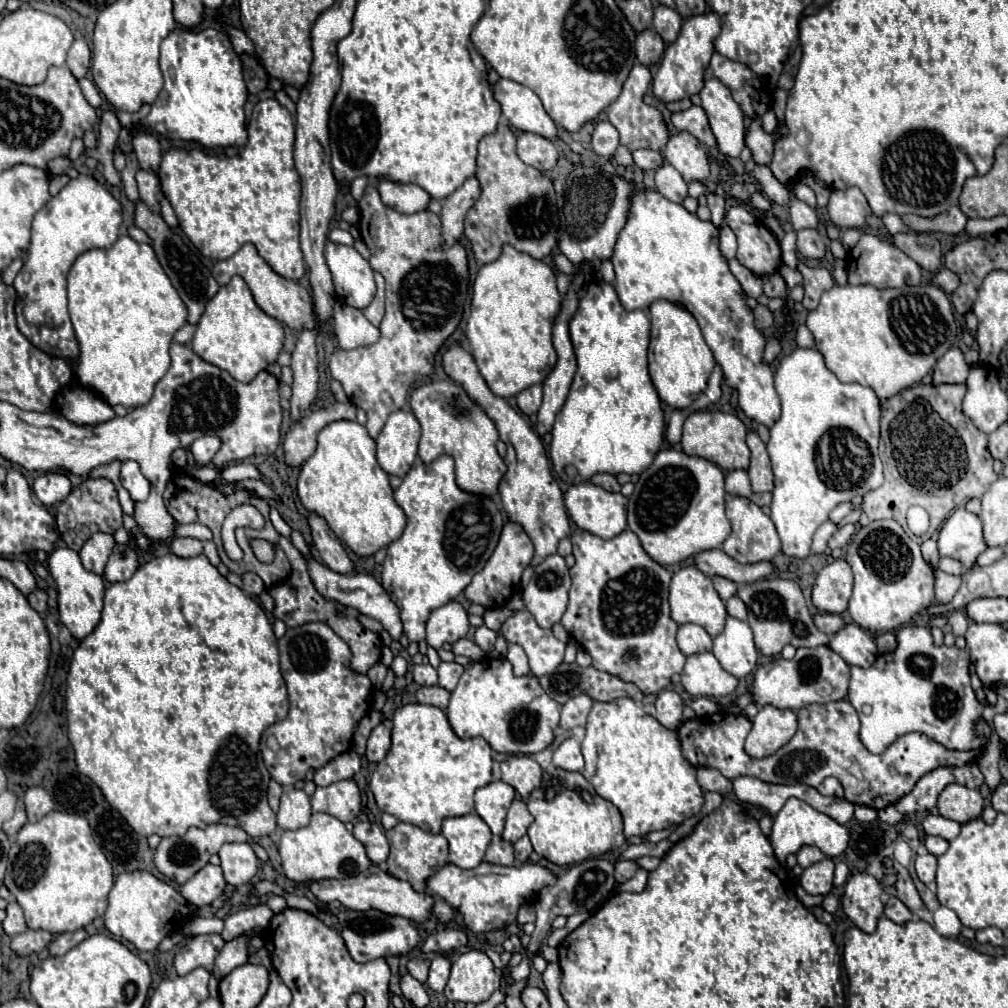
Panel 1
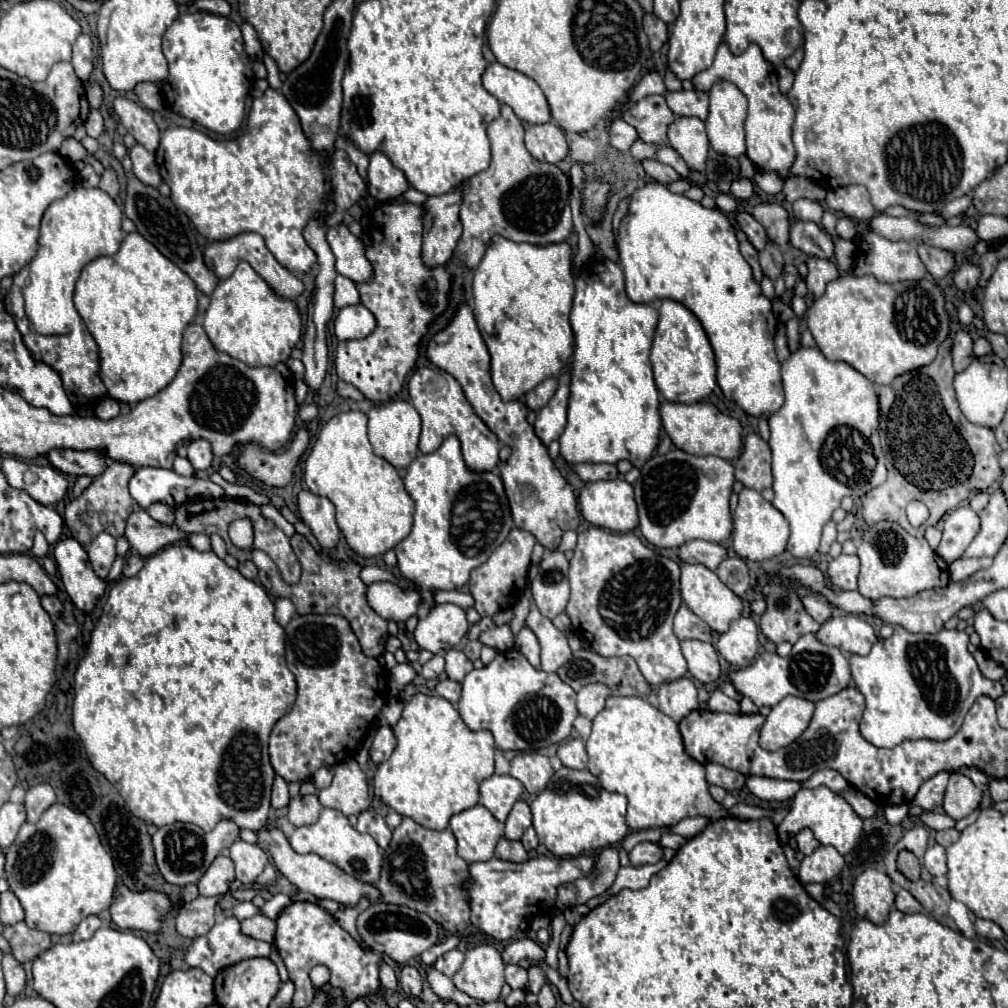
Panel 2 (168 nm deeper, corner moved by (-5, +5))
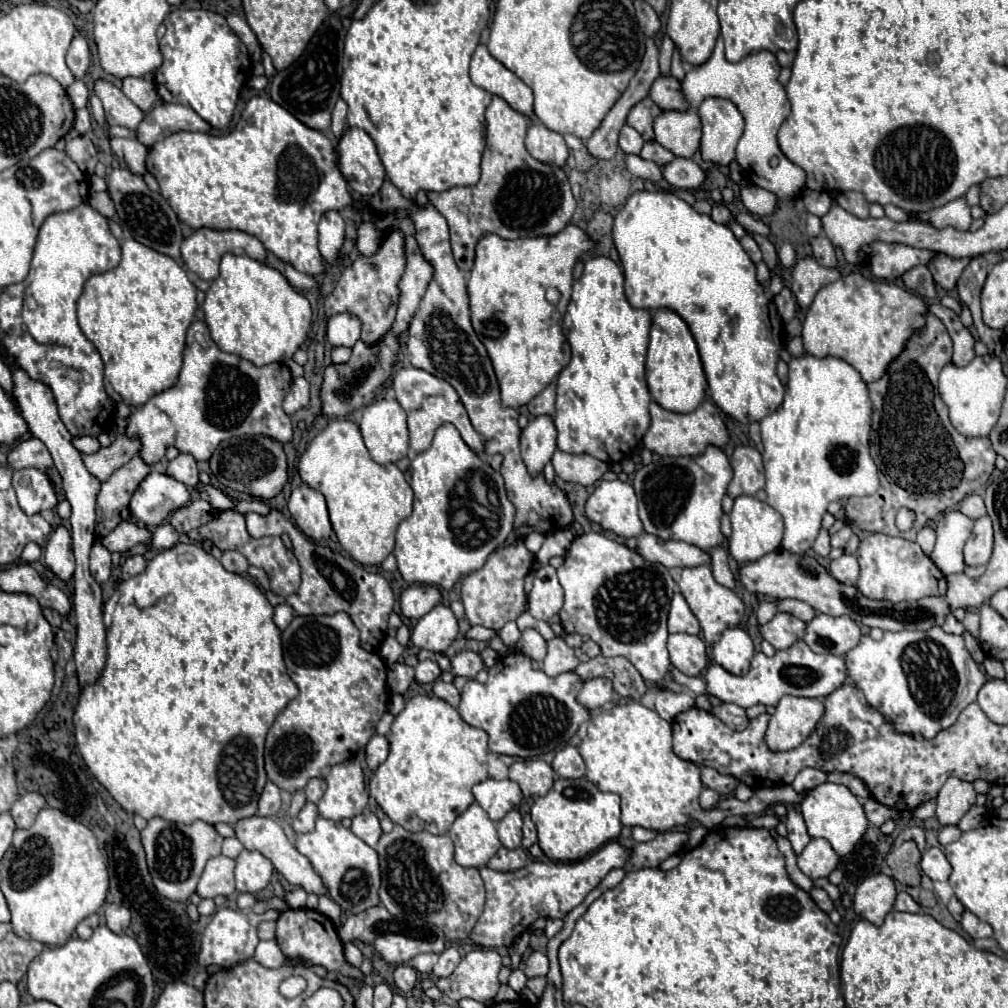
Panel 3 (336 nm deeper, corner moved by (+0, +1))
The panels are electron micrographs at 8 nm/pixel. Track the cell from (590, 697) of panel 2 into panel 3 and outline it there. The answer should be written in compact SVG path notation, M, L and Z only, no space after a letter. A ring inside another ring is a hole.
M597 677L597 679L591 679L591 681L585 681L583 683L583 689L579 691L577 695L577 701L589 709L591 713L603 709L613 697L613 689L611 689L611 683L607 683L607 679L603 677Z

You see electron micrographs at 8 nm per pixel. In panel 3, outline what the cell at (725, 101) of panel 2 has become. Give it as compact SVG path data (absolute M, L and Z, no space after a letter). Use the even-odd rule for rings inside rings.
M707 97L697 109L703 125L701 155L705 161L729 165L743 135L743 115L735 103L721 97Z

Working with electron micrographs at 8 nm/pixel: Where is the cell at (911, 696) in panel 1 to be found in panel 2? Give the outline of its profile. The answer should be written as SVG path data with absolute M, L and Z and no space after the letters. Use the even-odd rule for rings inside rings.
M896 625L892 637L878 637L868 655L850 655L852 679L858 691L866 697L866 711L860 723L860 733L876 747L896 747L906 739L950 739L960 729L964 715L980 695L990 695L992 699L998 699L1004 693L1000 681L990 681L980 673L976 659L968 651L968 643L968 635L958 629L942 629L934 635L928 635L908 633L904 627Z

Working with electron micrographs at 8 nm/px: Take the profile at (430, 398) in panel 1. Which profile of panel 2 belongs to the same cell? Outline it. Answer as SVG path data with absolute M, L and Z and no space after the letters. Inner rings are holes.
M434 367L414 369L414 373L408 379L408 393L412 405L416 407L422 419L422 433L420 433L422 453L436 451L448 435L456 435L462 443L464 461L472 471L492 471L498 465L498 451L500 451L498 437L474 413L460 383L452 375Z

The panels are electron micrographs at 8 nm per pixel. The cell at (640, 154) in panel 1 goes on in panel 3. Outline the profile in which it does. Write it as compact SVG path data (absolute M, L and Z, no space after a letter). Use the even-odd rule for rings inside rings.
M677 157L663 167L663 177L677 189L697 189L705 181L705 173L691 159Z

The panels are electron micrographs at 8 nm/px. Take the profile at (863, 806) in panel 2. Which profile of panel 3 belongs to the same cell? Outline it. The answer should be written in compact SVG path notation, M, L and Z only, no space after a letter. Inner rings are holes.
M865 799L863 811L865 811L865 815L867 815L867 821L873 823L873 825L883 825L885 819L895 819L895 821L897 821L897 817L899 817L899 811L889 809L889 807L873 801L873 799Z

